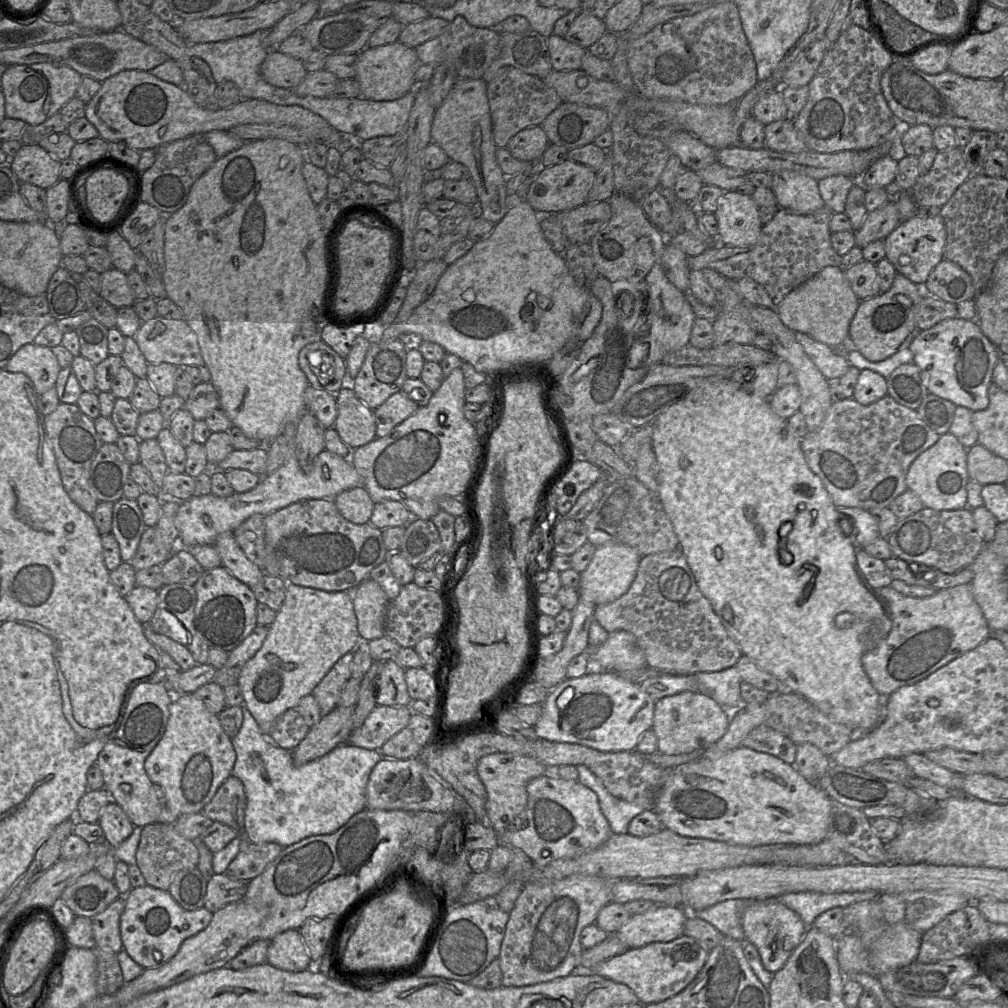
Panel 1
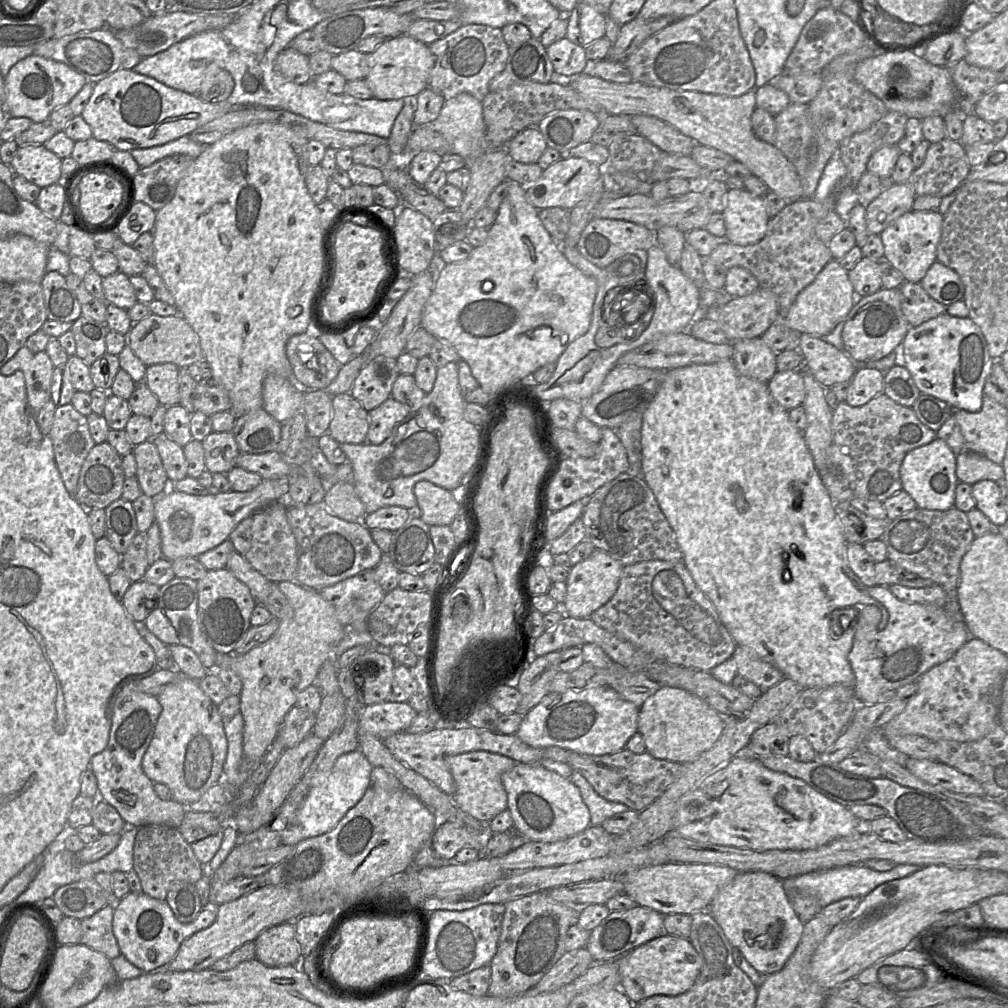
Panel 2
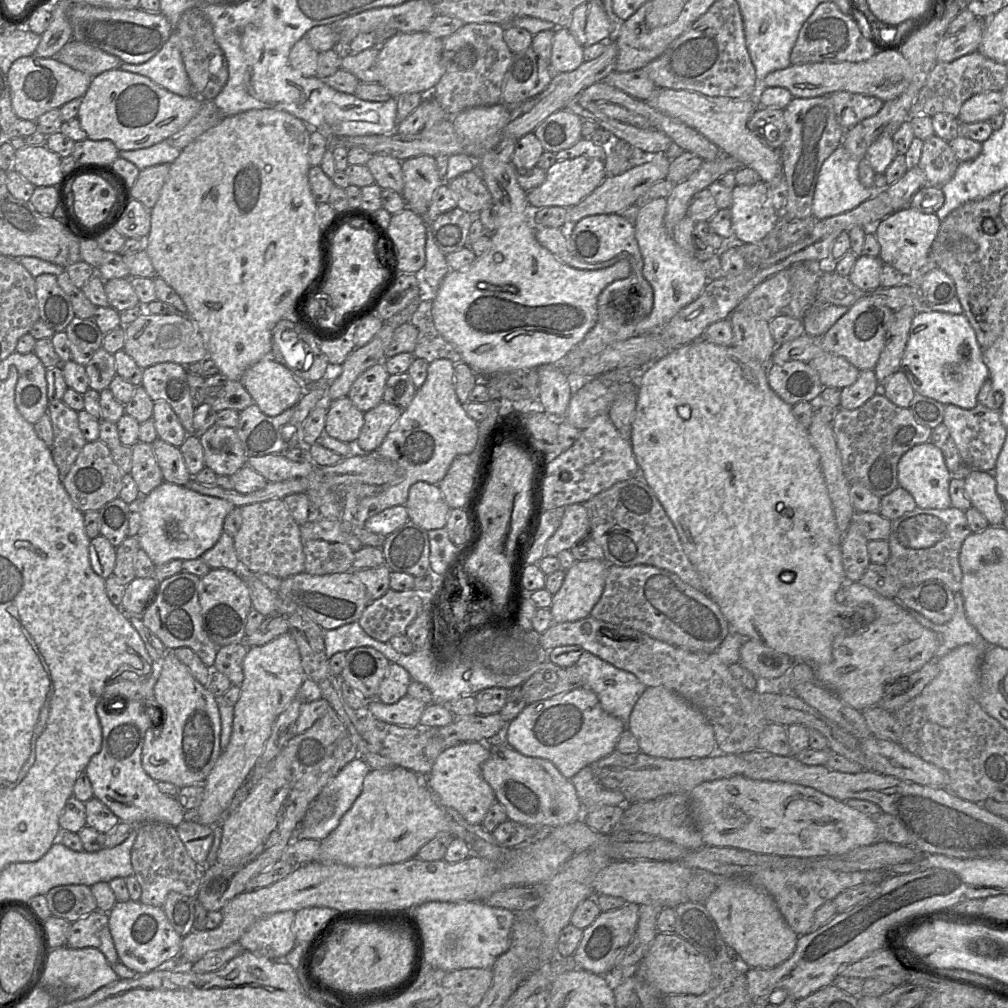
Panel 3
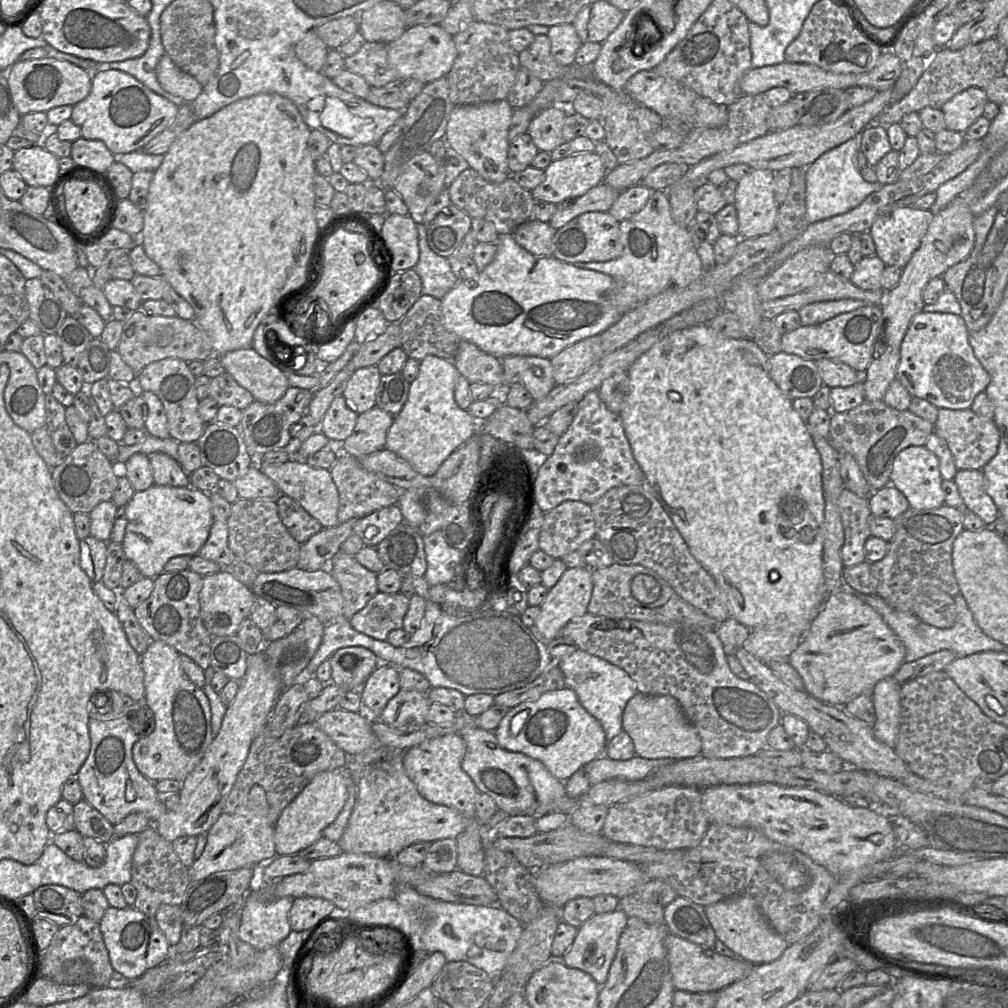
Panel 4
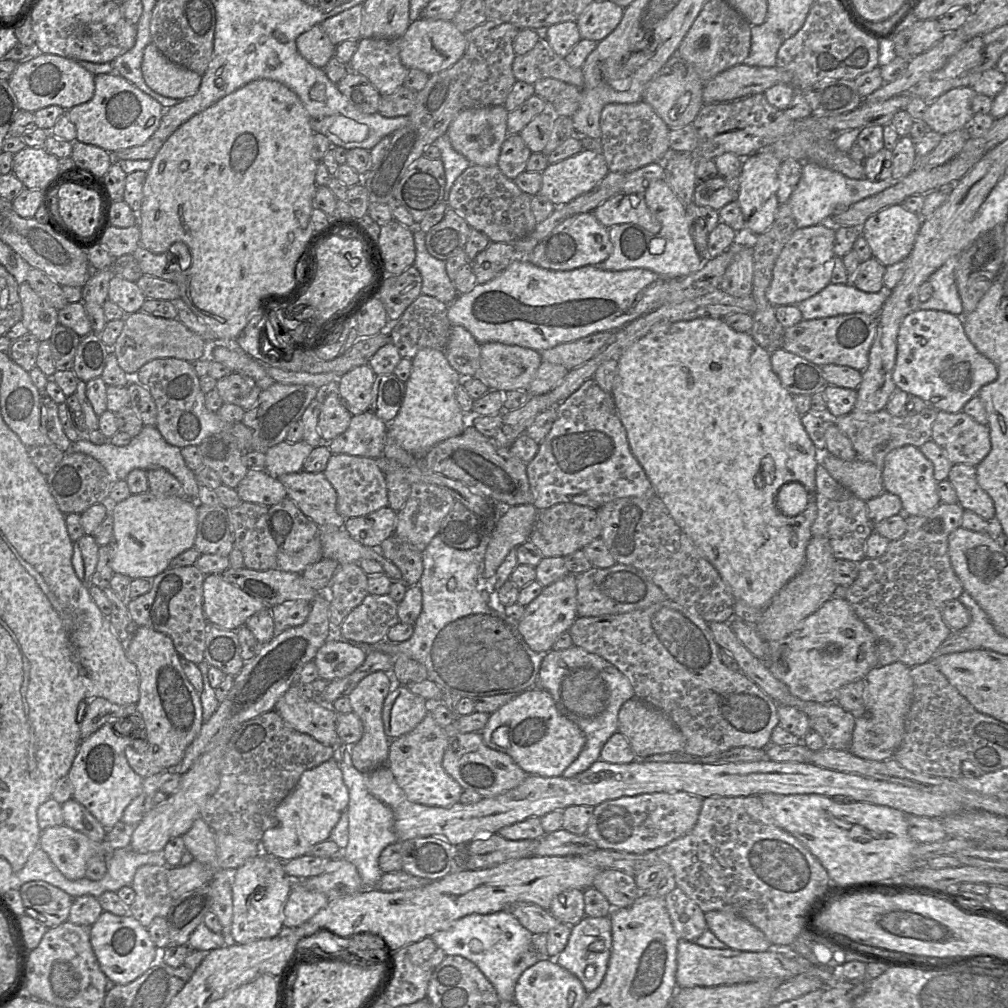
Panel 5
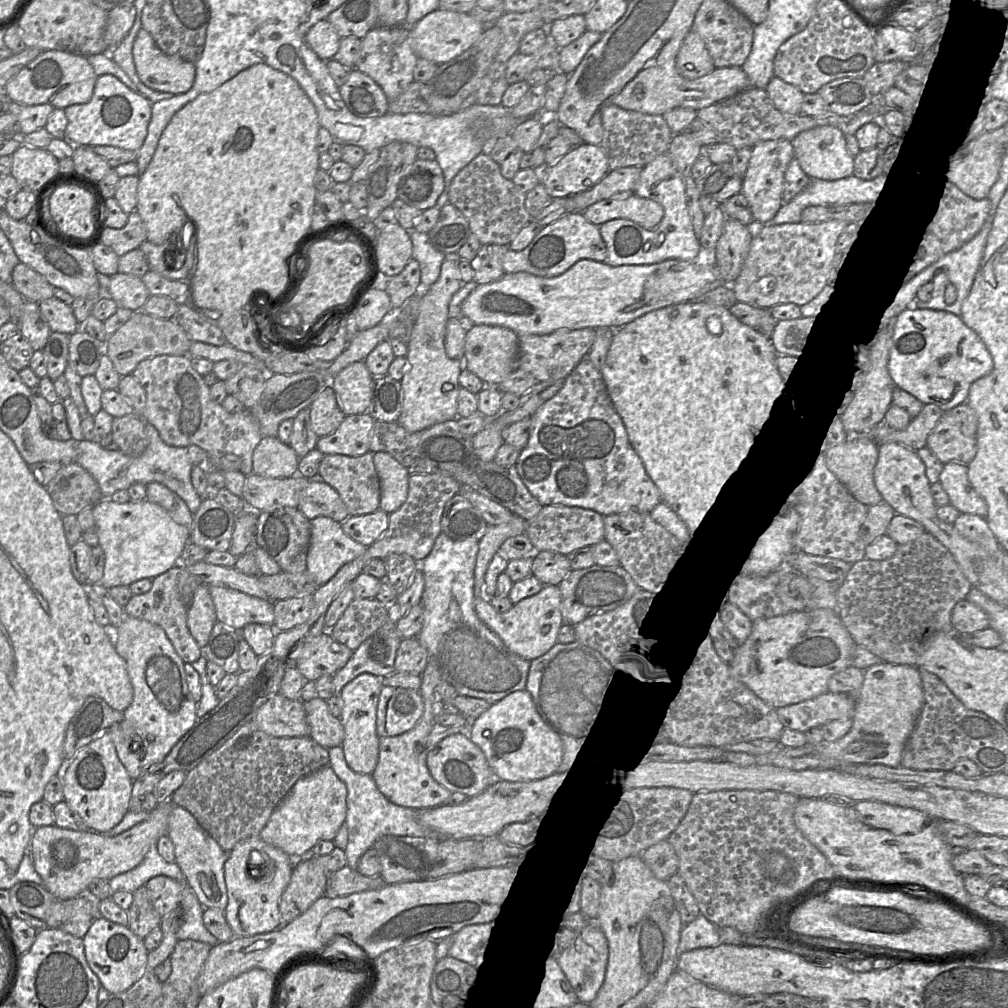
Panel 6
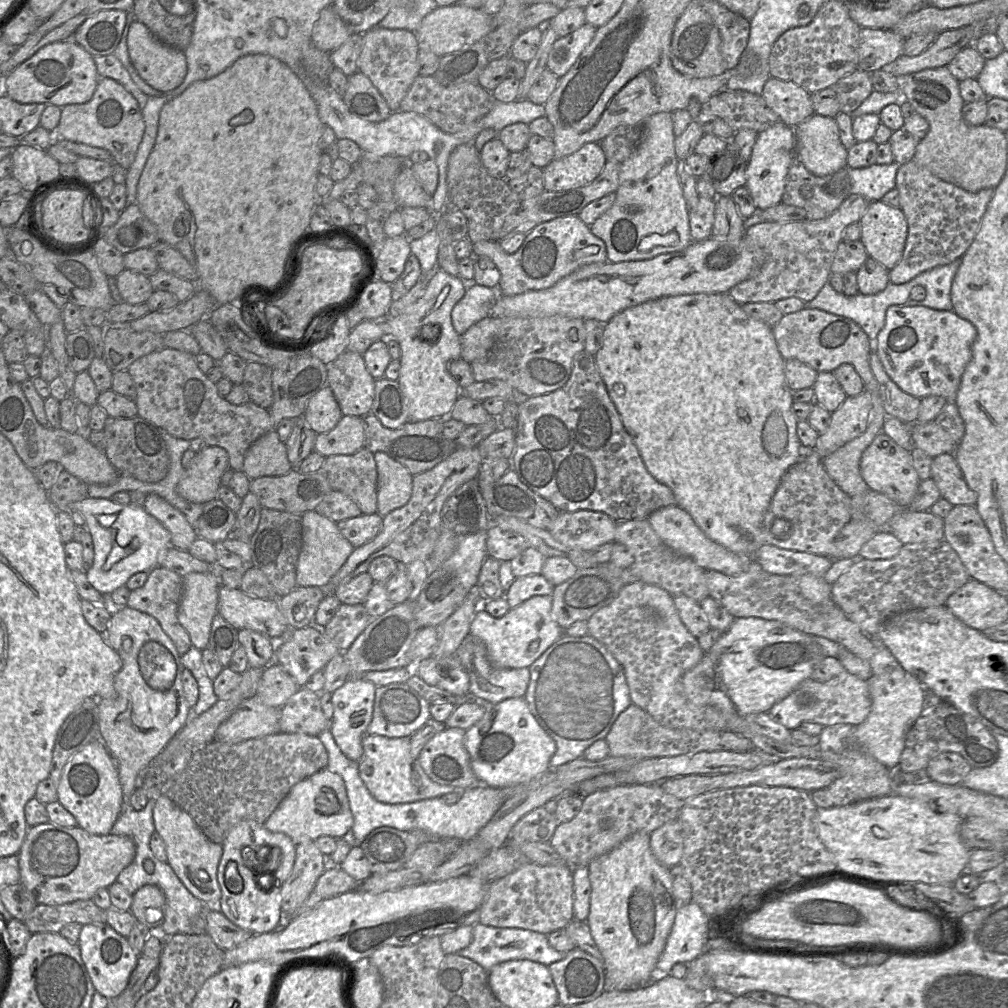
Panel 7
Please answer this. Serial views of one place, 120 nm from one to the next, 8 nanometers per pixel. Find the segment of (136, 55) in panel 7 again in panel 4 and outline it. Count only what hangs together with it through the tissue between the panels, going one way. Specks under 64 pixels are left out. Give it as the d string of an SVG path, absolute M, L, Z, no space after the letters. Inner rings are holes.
M165 53L156 67L157 79L164 90L192 102L203 90L203 86L190 74L180 69Z

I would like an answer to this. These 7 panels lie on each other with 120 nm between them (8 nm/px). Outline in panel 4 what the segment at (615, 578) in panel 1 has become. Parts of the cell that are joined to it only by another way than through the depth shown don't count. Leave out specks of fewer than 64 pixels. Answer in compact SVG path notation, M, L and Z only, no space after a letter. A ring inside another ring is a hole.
M588 567L567 568L558 582L549 589L545 600L540 605L540 613L533 627L528 627L542 641L548 645L558 637L561 629L574 618L587 613L592 596L593 580L592 570Z

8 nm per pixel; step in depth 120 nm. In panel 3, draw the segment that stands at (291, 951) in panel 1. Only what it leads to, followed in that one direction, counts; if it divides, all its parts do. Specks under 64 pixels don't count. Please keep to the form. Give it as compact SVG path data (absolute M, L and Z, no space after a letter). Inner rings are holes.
M283 911L263 917L252 924L237 943L256 956L283 960L295 947L292 932L295 912Z

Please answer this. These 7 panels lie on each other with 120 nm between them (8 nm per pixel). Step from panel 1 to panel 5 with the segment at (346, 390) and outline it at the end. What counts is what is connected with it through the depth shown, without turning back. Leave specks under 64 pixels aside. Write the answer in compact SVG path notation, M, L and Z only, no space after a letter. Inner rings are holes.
M335 385L327 388L327 396L318 418L318 430L323 443L329 443L345 432L352 416L335 390Z

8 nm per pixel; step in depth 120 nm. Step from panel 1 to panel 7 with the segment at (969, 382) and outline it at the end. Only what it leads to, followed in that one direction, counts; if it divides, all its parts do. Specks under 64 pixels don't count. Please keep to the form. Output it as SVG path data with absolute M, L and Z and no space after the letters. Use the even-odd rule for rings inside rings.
M891 305L886 311L885 325L874 343L874 351L889 377L906 393L922 399L942 396L954 402L964 370L972 357L972 346L977 336L975 326L954 311L935 310L924 306Z

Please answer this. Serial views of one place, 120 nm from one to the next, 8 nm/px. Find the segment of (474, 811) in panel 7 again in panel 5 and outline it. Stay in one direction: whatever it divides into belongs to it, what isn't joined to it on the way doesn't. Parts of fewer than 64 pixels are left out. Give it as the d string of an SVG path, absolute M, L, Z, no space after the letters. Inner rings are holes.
M336 744L332 748L334 751L332 759L338 763L349 792L349 842L342 851L342 857L357 868L365 888L376 888L383 875L379 867L380 854L388 845L398 842L394 830L394 814L389 806L368 791L367 777L354 767L350 747L345 744Z

